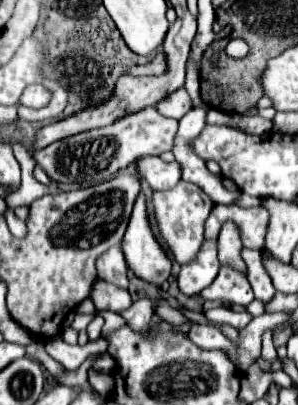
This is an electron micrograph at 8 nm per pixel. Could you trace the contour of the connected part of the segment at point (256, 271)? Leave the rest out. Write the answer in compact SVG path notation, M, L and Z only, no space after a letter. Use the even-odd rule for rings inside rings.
M243 247L241 257L247 265L247 279L251 282L251 288L255 292L257 298L261 298L265 304L273 298L275 288L271 284L271 276L265 270L263 262L261 262L261 252Z

